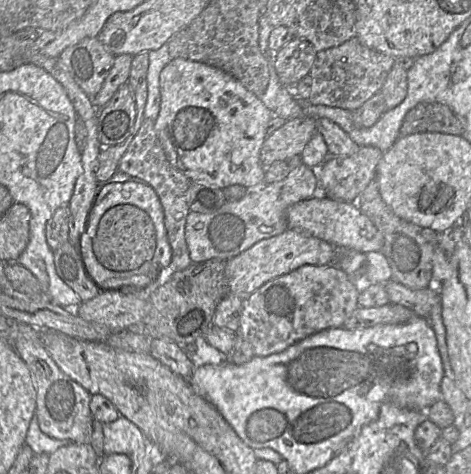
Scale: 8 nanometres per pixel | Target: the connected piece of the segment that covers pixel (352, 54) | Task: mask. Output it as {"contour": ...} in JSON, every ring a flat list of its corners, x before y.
{"contour":[[357,38,317,52,310,70,312,89,307,103,355,111,379,93,395,65,395,58,363,45]]}

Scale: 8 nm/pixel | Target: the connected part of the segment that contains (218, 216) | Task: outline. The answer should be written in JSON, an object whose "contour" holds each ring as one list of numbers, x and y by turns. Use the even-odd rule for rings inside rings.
{"contour":[[316,131,300,157,302,164,278,182,262,184,248,189,240,200,227,200,217,211,199,213,190,211,185,226,185,239,193,263,211,259,228,260,249,249,260,240,279,235,288,230,287,210,293,204,317,196,319,193,318,168,329,157,323,135]]}

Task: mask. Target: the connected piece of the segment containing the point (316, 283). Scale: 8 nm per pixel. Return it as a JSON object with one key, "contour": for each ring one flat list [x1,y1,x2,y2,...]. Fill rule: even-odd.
{"contour":[[335,264,304,265,277,277,245,297,238,335,247,340,255,356,279,353,317,332,342,327,358,307,358,288]]}

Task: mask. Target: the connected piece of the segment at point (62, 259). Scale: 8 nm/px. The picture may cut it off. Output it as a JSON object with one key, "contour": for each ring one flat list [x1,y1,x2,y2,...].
{"contour":[[69,241,54,251,54,262,58,275,83,301,95,298,100,289,88,276,80,254,79,246]]}

